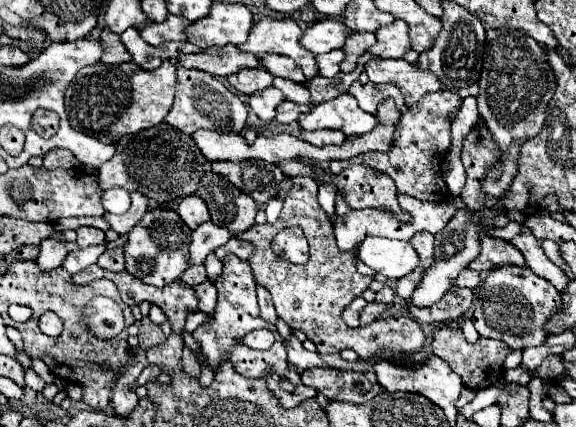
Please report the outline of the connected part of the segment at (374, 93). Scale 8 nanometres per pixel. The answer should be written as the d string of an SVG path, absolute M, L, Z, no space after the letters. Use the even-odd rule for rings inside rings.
M354 81L352 87L350 87L350 93L358 99L358 105L360 105L364 111L368 111L368 113L374 113L376 107L378 107L378 103L384 101L386 97L394 97L394 101L400 103L400 105L398 105L400 111L406 109L406 105L402 107L402 93L400 93L396 87L392 87L392 85L378 85L378 83L360 85L358 81Z

